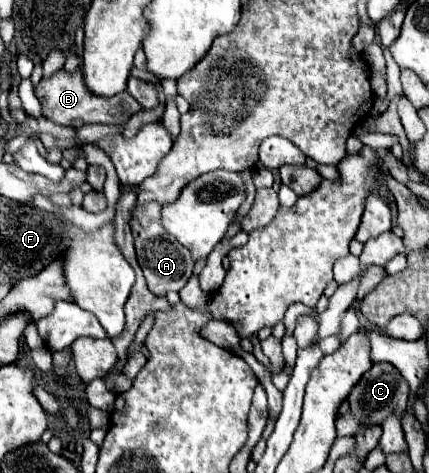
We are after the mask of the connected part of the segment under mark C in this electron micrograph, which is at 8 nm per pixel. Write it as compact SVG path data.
M377 363L373 365L361 379L359 383L351 389L347 401L351 411L341 415L337 419L337 437L345 437L345 435L357 435L361 431L365 431L367 427L375 427L375 425L383 425L383 421L389 415L395 415L401 419L401 415L405 413L407 407L407 397L409 397L409 385L405 383L405 379L401 379L401 375L397 375L397 369L389 363Z

